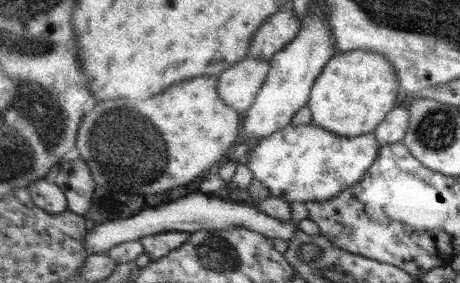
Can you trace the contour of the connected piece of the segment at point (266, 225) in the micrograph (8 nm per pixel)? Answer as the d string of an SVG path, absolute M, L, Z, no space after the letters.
M189 192L183 198L178 198L157 208L147 208L131 217L116 218L105 224L95 225L86 235L85 248L87 248L88 254L101 254L112 250L119 243L138 241L145 236L163 231L178 230L194 233L199 230L215 231L231 227L247 227L259 231L269 238L280 238L286 242L291 240L295 236L295 231L299 229L297 224L289 222L289 220L277 220L276 217L269 216L256 206L236 204L229 199L214 197L212 194Z

